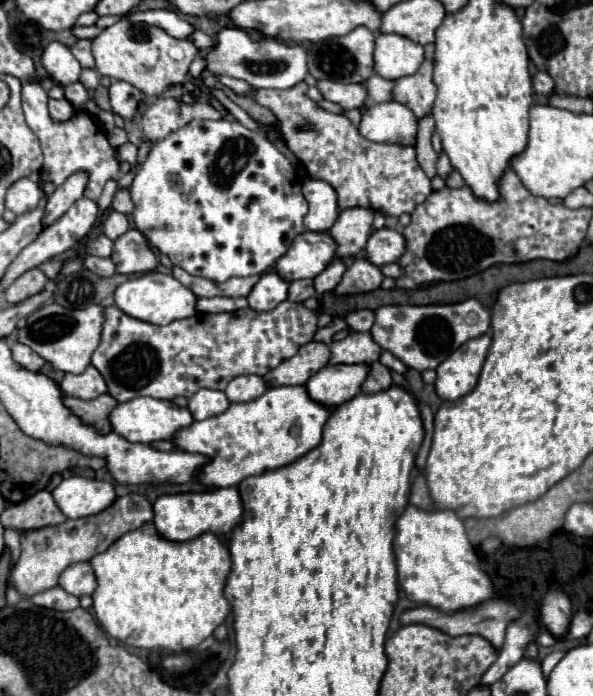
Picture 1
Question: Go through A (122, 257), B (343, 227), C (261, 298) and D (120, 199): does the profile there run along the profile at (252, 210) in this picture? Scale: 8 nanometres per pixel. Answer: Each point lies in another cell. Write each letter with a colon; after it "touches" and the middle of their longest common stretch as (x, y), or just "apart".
A: touches (147, 240)
B: apart
C: touches (267, 271)
D: touches (132, 201)

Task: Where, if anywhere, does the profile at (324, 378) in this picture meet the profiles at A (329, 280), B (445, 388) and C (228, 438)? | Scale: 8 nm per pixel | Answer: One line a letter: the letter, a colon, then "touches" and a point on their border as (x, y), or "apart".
A: apart
B: apart
C: touches (314, 399)

